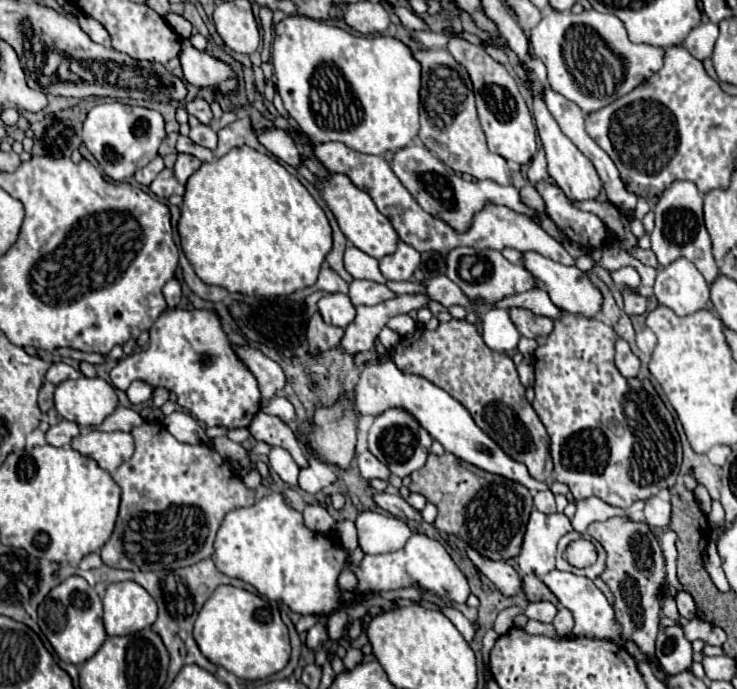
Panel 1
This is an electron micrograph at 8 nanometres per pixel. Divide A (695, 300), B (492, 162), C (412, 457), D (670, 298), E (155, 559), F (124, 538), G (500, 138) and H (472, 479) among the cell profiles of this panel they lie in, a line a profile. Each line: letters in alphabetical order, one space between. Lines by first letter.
A D
B
C
E F
G
H

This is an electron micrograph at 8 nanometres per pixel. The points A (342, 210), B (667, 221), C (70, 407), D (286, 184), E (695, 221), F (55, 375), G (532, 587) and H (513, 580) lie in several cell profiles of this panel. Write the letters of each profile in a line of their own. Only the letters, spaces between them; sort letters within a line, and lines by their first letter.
A
B E
C
D
F
G
H

